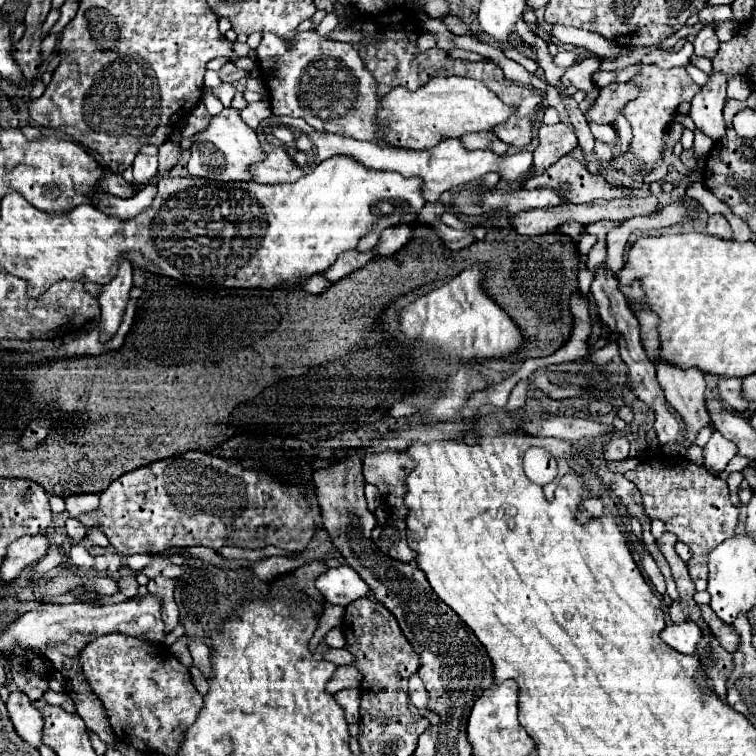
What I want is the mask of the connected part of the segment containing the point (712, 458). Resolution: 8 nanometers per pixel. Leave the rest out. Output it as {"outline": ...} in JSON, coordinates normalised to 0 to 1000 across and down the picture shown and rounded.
{"outline":[[[943,570],[938,586],[930,591],[930,602],[935,623],[951,628],[959,620],[959,615],[975,602],[975,591],[964,581],[959,581],[951,570]]]}

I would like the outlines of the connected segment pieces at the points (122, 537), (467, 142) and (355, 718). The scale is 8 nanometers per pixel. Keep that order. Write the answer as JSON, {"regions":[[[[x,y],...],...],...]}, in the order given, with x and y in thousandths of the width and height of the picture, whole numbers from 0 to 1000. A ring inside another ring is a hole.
{"regions":[[[[245,597],[245,602],[231,602],[210,612],[197,612],[194,618],[181,618],[179,623],[160,628],[134,652],[131,673],[107,681],[104,689],[112,697],[131,694],[134,702],[142,708],[144,718],[160,734],[208,734],[231,721],[271,721],[282,729],[290,729],[298,721],[327,726],[366,721],[377,729],[398,729],[417,705],[417,692],[409,673],[409,665],[396,655],[393,647],[377,647],[348,626],[324,623],[308,610],[282,604],[269,597]]],[[[636,173],[636,176],[612,179],[610,187],[612,187],[612,192],[618,197],[649,197],[649,200],[655,200],[660,205],[665,205],[665,202],[671,202],[676,197],[676,192],[665,189],[652,173]]],[[[454,911],[443,925],[456,938],[459,956],[475,956],[475,911]]]]}

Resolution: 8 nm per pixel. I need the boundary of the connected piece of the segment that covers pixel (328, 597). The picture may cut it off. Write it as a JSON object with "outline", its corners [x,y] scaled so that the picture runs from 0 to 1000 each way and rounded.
{"outline":[[[459,747],[427,758],[417,769],[417,776],[422,776],[433,798],[451,800],[451,803],[459,803],[464,795],[483,790],[488,782],[485,771],[475,763],[475,758]]]}

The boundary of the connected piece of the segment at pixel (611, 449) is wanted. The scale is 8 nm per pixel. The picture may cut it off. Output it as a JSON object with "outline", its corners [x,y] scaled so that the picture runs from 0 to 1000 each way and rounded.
{"outline":[[[813,578],[813,581],[806,583],[806,589],[803,589],[803,604],[800,607],[824,610],[824,607],[829,607],[829,602],[832,602],[832,586],[829,586],[829,581]]]}

